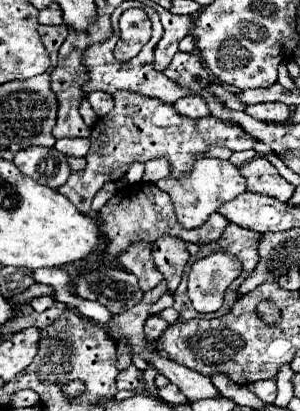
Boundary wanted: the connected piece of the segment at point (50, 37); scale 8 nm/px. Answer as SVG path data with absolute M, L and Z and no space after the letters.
M39 25L37 27L37 33L45 45L45 49L49 51L49 57L51 57L51 69L55 67L57 63L57 51L61 47L61 43L65 41L67 37L67 27L65 25L59 25L59 27L51 27L51 25Z

